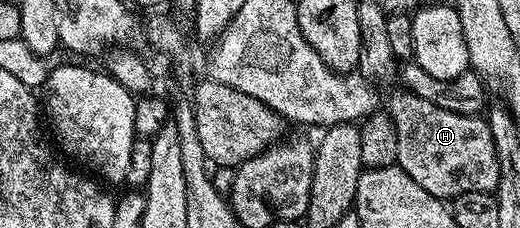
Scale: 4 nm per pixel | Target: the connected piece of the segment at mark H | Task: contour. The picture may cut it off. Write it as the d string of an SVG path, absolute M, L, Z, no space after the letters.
M399 89L385 103L385 110L397 129L397 165L421 189L444 201L470 191L494 192L499 183L499 162L491 124L486 118L441 109L406 89Z

